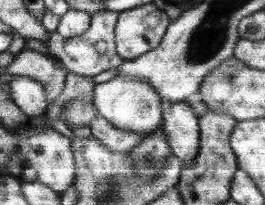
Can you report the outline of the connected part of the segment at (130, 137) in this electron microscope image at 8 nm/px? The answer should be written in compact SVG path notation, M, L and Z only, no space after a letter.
M99 113L93 117L89 127L97 140L106 145L112 153L126 153L138 146L148 133L118 129L110 120Z

